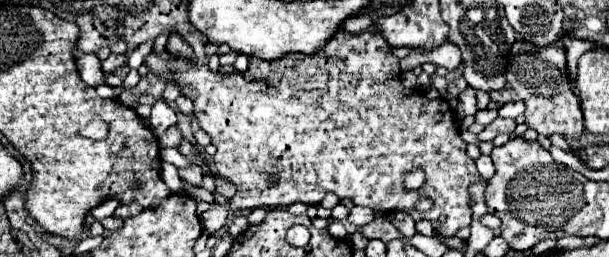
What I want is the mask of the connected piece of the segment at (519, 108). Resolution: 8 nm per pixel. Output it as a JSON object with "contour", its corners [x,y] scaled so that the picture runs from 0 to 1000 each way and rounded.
{"contour":[[[852,393],[852,401],[829,401],[823,424],[819,424],[819,455],[826,463],[846,463],[852,447],[859,447],[862,432],[862,409]]]}

